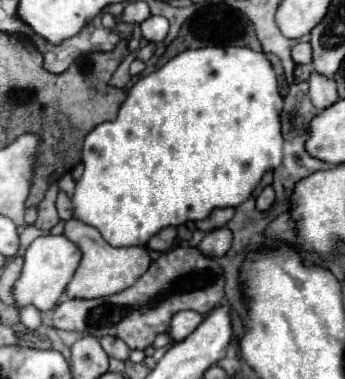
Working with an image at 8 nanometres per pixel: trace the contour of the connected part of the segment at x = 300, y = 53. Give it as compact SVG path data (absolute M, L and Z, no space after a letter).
M299 42L291 50L291 56L293 56L295 64L311 64L311 46L307 42Z

